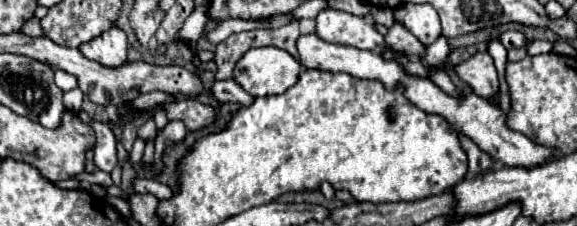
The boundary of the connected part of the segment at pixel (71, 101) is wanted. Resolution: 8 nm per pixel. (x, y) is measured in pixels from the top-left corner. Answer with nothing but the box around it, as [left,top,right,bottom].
[67,88,83,114]

